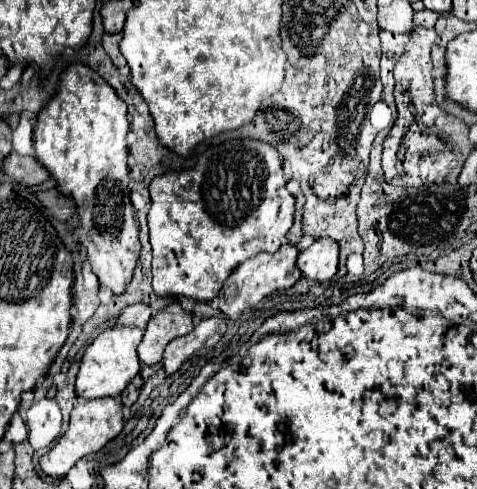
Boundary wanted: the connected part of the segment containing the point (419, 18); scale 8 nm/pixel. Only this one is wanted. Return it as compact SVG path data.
M423 9L419 13L415 13L413 17L413 23L417 27L435 27L435 23L443 17L443 13L437 13L437 11L429 11L429 9Z

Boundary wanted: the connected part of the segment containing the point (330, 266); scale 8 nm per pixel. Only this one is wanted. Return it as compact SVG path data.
M331 237L317 239L309 249L299 253L297 267L311 281L329 281L339 267L339 245Z

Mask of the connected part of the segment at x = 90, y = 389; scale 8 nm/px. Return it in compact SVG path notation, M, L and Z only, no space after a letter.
M115 325L111 329L105 329L95 337L95 341L85 349L81 367L75 381L77 395L85 399L97 399L97 397L117 397L121 391L131 383L131 379L139 373L141 363L137 355L137 347L141 343L143 331L139 327L125 327Z

